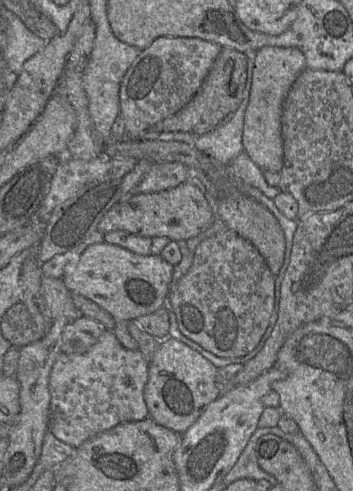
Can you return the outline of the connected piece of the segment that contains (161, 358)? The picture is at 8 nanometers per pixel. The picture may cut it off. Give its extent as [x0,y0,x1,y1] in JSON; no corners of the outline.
[143,336,221,435]

